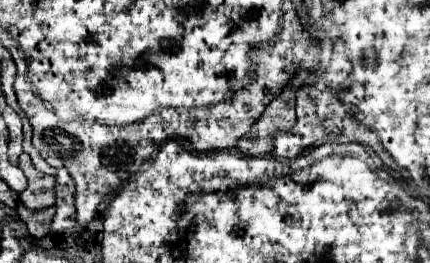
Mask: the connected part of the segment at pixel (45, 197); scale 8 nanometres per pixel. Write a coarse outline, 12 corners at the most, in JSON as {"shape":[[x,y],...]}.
{"shape":[[26,152],[18,166],[28,178],[20,202],[28,210],[54,204],[54,176],[38,172]]}

